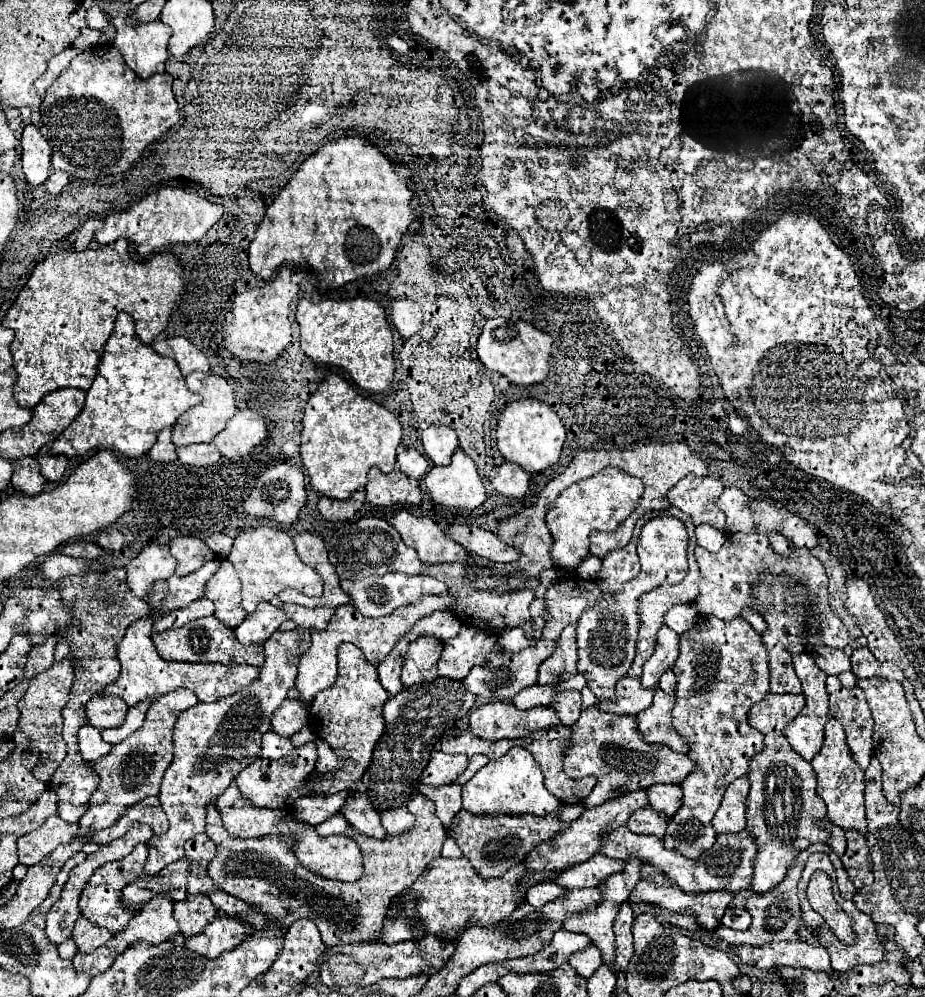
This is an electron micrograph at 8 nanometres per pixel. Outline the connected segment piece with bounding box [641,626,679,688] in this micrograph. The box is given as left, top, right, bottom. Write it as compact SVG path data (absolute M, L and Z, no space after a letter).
M663 626L659 630L659 640L657 640L657 648L655 648L653 656L643 664L641 686L655 688L659 684L661 674L671 670L677 656L679 656L679 634L673 632L669 626Z

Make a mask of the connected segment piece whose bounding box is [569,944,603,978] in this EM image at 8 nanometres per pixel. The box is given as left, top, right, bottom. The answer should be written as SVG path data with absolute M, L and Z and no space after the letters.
M591 944L585 952L579 952L575 956L569 958L569 964L577 970L577 974L581 974L583 978L591 978L591 974L603 964L601 962L601 952L597 952L597 948Z

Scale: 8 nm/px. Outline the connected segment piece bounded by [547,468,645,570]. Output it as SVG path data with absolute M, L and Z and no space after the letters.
M605 468L597 476L585 478L565 488L547 512L547 528L553 534L551 556L557 560L557 564L565 570L575 570L587 556L589 534L593 530L617 530L621 522L637 508L643 490L645 488L639 478L629 476L617 468Z

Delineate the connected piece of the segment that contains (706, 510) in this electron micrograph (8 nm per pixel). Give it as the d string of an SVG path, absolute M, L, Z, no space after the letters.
M689 474L669 490L667 498L671 500L671 506L691 516L695 526L711 524L723 530L725 514L715 504L721 492L723 492L723 484L717 478Z

